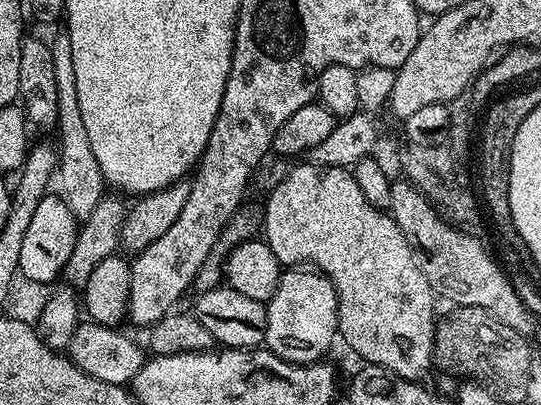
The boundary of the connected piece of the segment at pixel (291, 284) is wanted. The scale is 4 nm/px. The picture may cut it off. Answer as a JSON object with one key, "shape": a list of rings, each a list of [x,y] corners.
{"shape":[[[287,267],[279,274],[277,291],[267,307],[266,348],[294,365],[309,365],[326,358],[327,348],[337,341],[339,304],[330,279],[311,267]]]}

